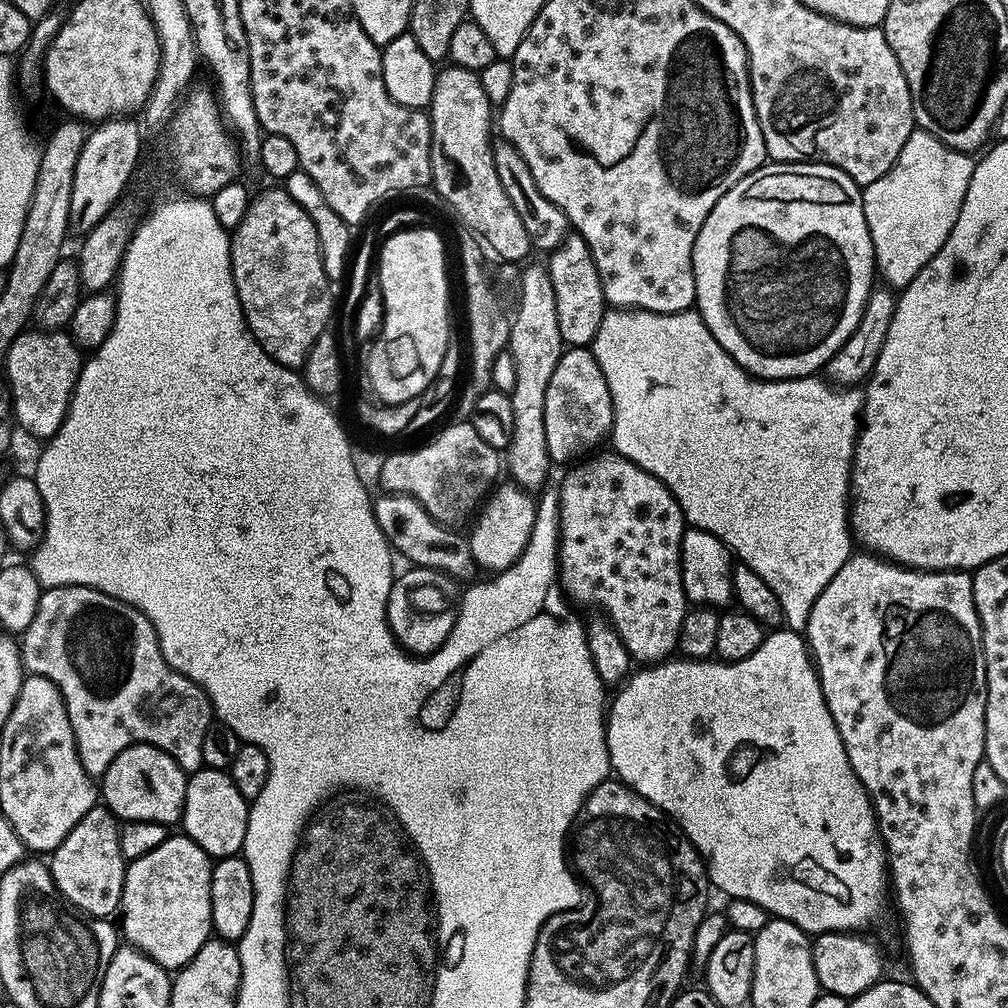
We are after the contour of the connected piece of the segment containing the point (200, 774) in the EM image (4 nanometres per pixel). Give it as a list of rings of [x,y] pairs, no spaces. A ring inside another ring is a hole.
[[[204,768],[191,773],[188,781],[182,821],[183,835],[193,840],[213,861],[239,857],[244,851],[246,830],[250,826],[249,811],[249,801],[245,800],[238,786],[234,786],[231,775],[227,771],[219,768]]]

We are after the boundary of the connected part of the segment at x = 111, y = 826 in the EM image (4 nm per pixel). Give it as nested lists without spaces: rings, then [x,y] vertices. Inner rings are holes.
[[[97,808],[71,831],[51,857],[53,885],[61,897],[83,915],[111,919],[123,905],[126,870],[120,850],[121,831],[119,821],[109,810]]]

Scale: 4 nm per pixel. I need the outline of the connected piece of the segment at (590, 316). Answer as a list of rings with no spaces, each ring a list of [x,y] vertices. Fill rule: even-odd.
[[[569,233],[567,239],[564,240],[563,246],[555,250],[553,254],[557,258],[560,258],[560,256],[564,256],[564,254],[570,252],[570,256],[572,256],[572,268],[570,268],[570,260],[564,264],[564,270],[560,270],[560,274],[556,274],[558,272],[556,268],[548,268],[549,276],[558,295],[556,309],[559,312],[559,330],[563,336],[565,345],[572,348],[589,347],[592,341],[596,339],[601,322],[604,320],[607,305],[591,250],[586,246],[580,252],[580,245],[582,243],[583,238],[579,233]]]

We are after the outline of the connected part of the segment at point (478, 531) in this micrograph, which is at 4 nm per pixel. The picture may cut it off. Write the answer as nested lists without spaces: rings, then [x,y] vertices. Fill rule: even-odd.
[[[518,486],[511,487],[497,487],[491,493],[490,499],[483,505],[484,513],[483,508],[479,513],[480,521],[472,532],[472,540],[470,539],[471,559],[475,563],[477,560],[486,571],[496,572],[492,574],[507,573],[521,563],[519,560],[523,558],[524,551],[532,540],[532,531],[536,528],[536,504],[528,497],[531,495]]]

